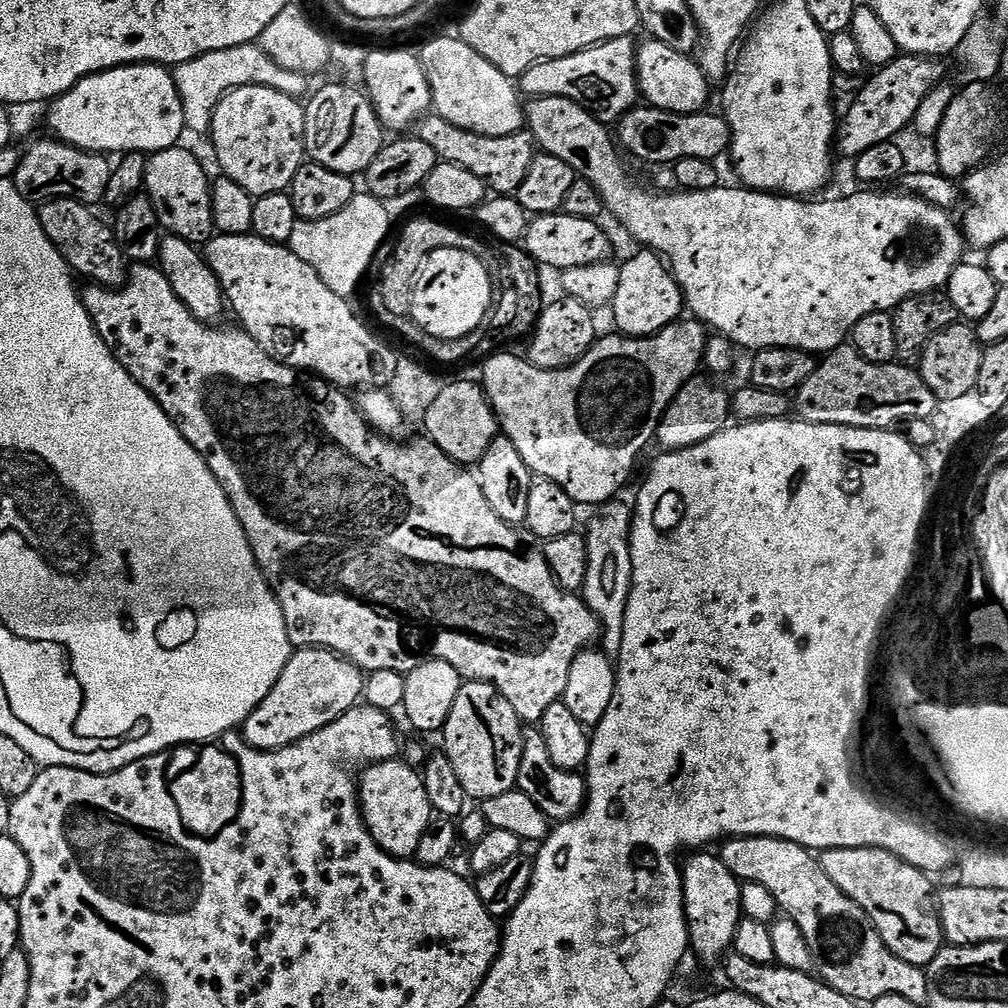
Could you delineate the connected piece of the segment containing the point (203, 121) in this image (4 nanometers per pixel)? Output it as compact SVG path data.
M253 42L242 46L230 46L226 50L214 50L210 54L202 54L190 62L182 62L175 65L174 75L176 89L182 98L184 107L184 123L187 131L207 133L212 127L214 110L218 102L230 90L247 84L265 84L270 90L282 90L290 92L297 98L304 98L313 91L309 73L286 70L286 66L278 66L270 54L260 47L259 43Z

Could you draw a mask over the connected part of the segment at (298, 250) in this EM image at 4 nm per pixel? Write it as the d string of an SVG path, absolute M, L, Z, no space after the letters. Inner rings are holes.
M357 194L338 214L321 220L297 219L290 247L306 266L310 266L334 290L334 294L352 298L360 279L368 272L380 243L388 236L392 220L388 217L389 205L371 194Z

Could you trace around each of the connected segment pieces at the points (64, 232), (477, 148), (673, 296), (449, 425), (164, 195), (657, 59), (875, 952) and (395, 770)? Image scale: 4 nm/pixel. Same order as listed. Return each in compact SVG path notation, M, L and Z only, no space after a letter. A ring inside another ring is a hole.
M45 200L39 205L42 230L50 242L66 258L77 277L85 276L88 282L102 288L119 288L124 283L130 264L118 246L116 233L95 216L93 209L77 200Z
M435 114L425 116L415 125L414 136L427 142L443 163L457 164L462 166L462 170L470 170L470 174L478 174L485 189L501 196L511 196L516 193L518 186L522 186L522 178L526 178L526 170L530 170L534 155L532 133L527 130L506 134L502 138L490 138L462 130L462 126L454 126L446 122L446 118Z
M651 250L636 251L640 252L619 265L618 288L611 300L616 332L625 336L654 336L681 319L686 308L684 295L661 257Z
M457 379L457 384L445 383L438 398L427 407L422 419L427 439L438 445L443 452L461 466L479 465L482 454L490 446L490 442L498 434L496 415L479 383Z
M184 146L157 152L148 160L144 175L146 195L151 198L154 210L165 233L177 236L197 246L207 245L214 235L212 217L212 184L202 165Z
M651 38L645 39L645 44L641 43L636 50L636 83L638 85L638 92L641 97L644 96L649 105L654 108L661 108L662 110L670 110L671 112L699 112L701 109L705 107L704 104L708 100L708 87L710 87L710 81L708 79L708 75L700 69L699 63L689 53L687 52L679 52L678 50L674 50L670 45L666 42L658 42L657 40L653 40Z
M737 836L723 841L721 848L724 849L719 849L720 861L735 874L737 880L761 884L766 886L766 890L770 890L770 894L774 894L777 909L787 919L793 920L798 930L802 930L813 956L817 959L815 971L830 987L857 1002L871 1002L883 996L901 996L910 998L910 1002L917 1006L928 1004L927 971L898 958L888 949L866 910L862 910L858 902L854 902L842 890L838 890L838 886L829 878L826 870L822 870L819 859L809 849L773 836Z
M400 758L367 765L361 772L364 773L358 776L358 799L368 833L383 852L401 858L415 857L418 842L422 842L422 834L426 834L434 819L423 775Z

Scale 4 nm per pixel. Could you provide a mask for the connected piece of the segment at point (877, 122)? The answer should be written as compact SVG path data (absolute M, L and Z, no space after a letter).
M901 54L894 62L879 69L864 84L864 89L852 100L848 113L838 124L838 152L848 158L878 146L878 142L895 141L904 127L911 125L923 100L941 83L944 68L939 59Z

